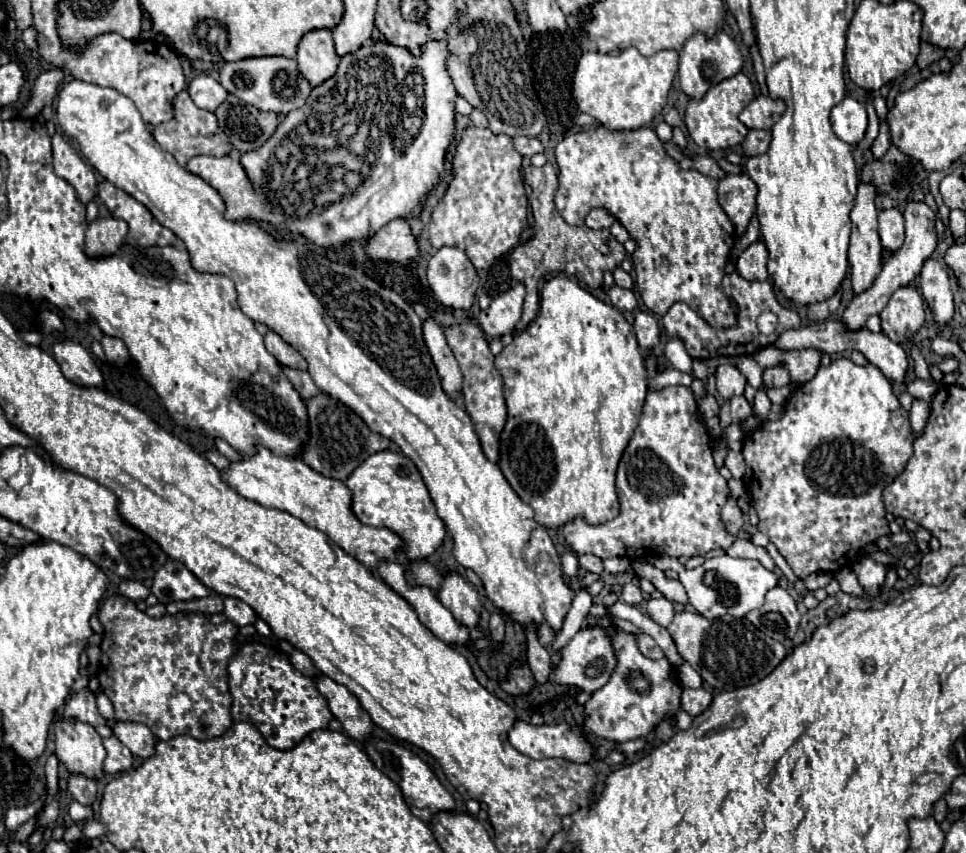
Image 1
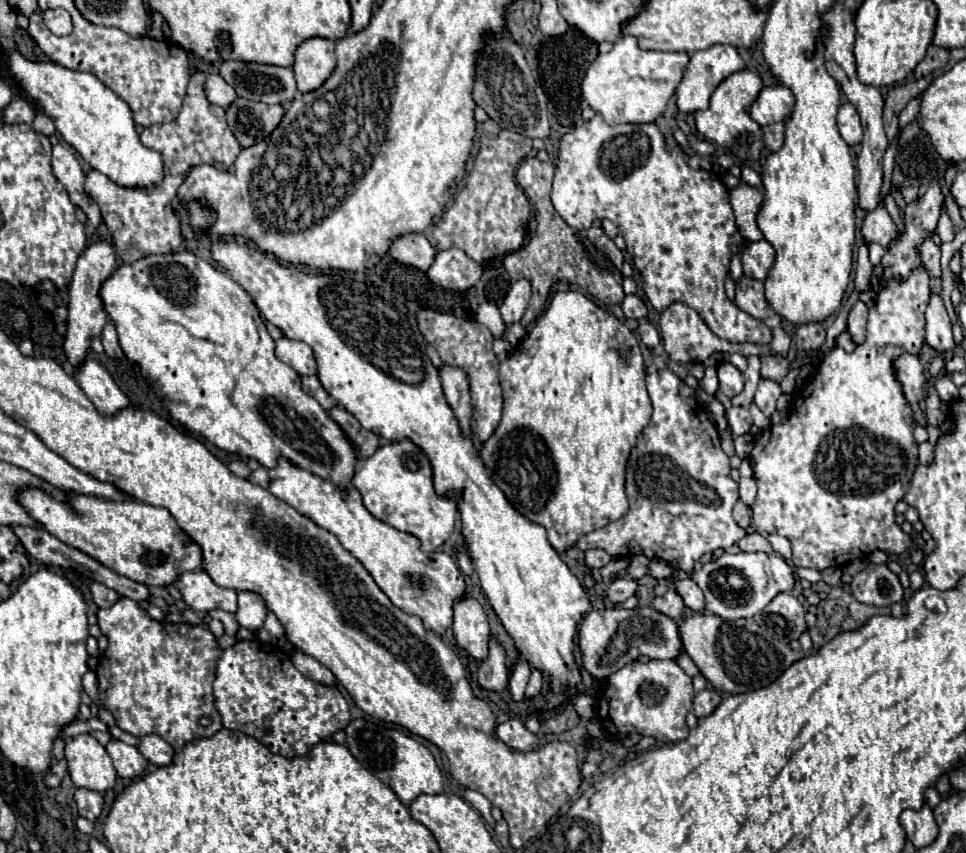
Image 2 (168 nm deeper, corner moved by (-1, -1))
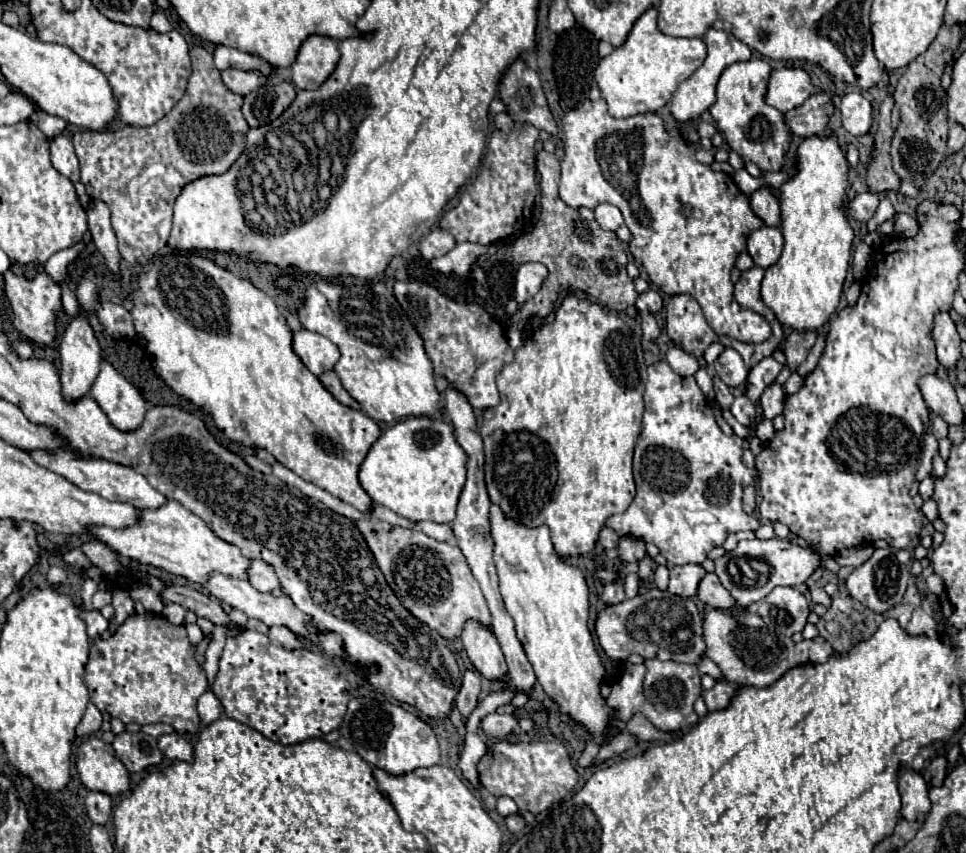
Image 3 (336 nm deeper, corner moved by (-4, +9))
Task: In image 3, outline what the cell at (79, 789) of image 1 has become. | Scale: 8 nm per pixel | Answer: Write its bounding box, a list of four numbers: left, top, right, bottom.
[85,792,111,824]

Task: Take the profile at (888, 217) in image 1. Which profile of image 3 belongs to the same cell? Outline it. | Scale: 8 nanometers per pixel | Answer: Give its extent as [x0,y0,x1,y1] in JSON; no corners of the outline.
[841,192,879,222]

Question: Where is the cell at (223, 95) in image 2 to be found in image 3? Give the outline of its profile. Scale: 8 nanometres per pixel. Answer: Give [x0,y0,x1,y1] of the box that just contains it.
[221,68,267,94]

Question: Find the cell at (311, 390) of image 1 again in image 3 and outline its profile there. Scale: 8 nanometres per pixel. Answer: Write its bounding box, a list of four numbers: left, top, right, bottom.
[319,372,361,410]

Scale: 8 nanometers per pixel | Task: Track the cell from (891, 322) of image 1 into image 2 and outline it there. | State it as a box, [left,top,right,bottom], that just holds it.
[750,268,930,570]

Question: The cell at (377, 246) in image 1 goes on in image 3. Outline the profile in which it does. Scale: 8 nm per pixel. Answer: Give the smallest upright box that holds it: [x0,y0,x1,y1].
[419,228,457,260]

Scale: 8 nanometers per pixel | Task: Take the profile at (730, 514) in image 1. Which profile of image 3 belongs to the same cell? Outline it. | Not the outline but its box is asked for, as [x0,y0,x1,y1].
[743,486,757,514]

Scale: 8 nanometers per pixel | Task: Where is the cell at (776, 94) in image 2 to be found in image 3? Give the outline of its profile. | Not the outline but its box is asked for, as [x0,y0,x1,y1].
[765,68,815,112]

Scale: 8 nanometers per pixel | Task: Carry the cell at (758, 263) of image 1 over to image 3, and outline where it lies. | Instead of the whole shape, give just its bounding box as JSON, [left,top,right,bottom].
[747,226,783,268]

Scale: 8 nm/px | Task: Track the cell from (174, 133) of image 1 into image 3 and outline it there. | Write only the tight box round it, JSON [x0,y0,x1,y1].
[73,46,249,266]

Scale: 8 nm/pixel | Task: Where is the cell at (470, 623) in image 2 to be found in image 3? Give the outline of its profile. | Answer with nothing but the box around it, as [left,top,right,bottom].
[461,620,507,682]

